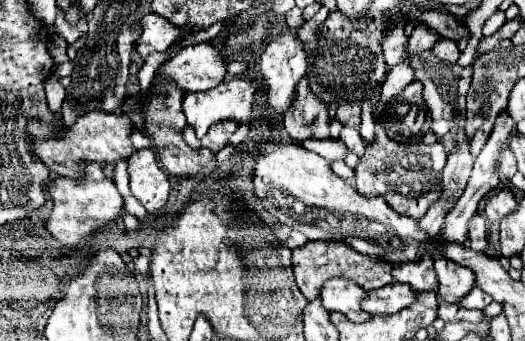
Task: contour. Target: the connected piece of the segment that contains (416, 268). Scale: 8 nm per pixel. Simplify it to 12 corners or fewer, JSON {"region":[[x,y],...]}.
{"region":[[432,256],[396,266],[392,278],[416,292],[434,288]]}

